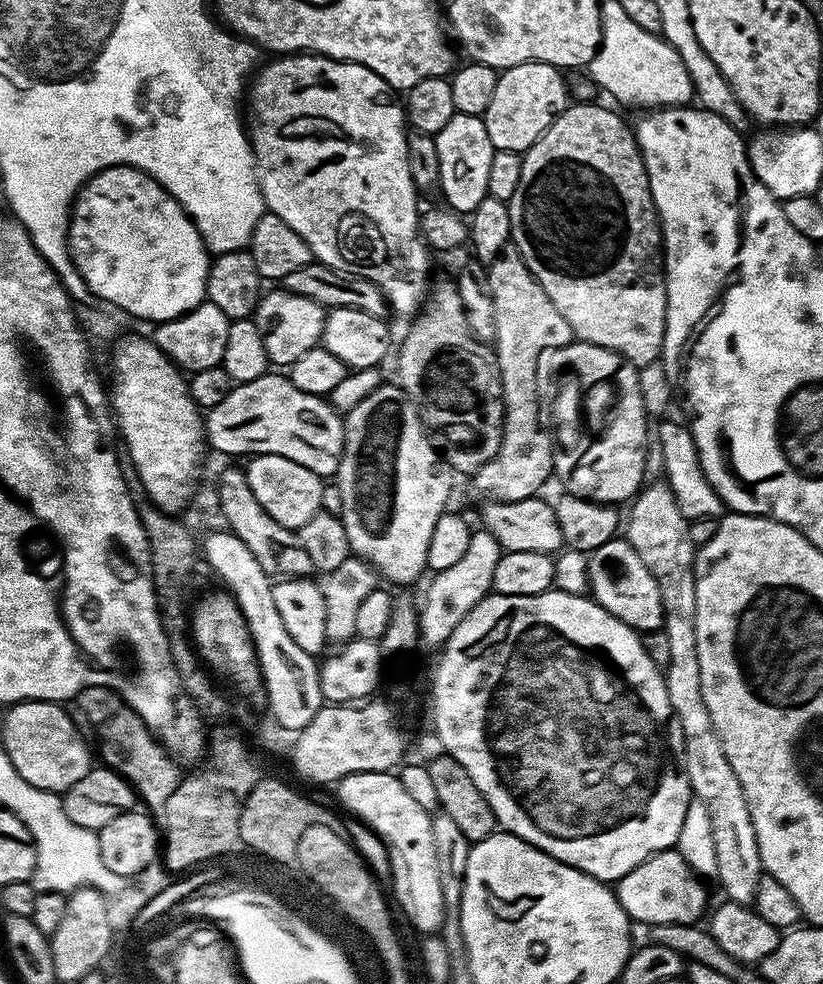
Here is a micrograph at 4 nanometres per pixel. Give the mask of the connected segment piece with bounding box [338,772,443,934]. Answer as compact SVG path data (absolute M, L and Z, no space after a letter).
M359 772L350 774L338 782L340 800L360 820L365 820L376 831L376 836L388 847L388 860L392 863L392 888L396 891L396 900L404 911L404 916L424 934L439 933L443 924L443 898L438 882L438 863L434 852L434 839L431 834L433 817L418 802L413 802L410 794L402 787L399 775L392 772Z

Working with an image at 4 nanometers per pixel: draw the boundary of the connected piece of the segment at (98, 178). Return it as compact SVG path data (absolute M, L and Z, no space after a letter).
M129 164L102 170L80 187L68 221L68 255L95 299L114 303L140 322L173 320L205 303L210 253L204 239L179 202L158 181Z

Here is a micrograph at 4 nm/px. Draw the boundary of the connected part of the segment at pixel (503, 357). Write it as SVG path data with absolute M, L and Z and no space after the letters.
M515 246L505 247L487 265L486 287L494 302L494 330L496 338L494 351L500 367L500 381L504 391L504 433L498 446L498 454L490 458L477 472L471 473L472 488L485 501L501 500L502 502L518 502L539 493L539 488L554 476L552 467L552 449L554 432L548 429L548 391L552 388L552 372L554 365L550 362L550 354L554 350L564 348L573 343L574 337L570 330L570 322L554 310L554 302L546 295L546 290L530 274L526 262L518 254Z

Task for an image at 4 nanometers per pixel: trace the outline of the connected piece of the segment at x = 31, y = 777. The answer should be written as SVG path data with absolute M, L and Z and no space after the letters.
M21 700L11 705L4 716L8 727L8 757L14 762L14 770L30 782L30 786L47 792L62 794L78 778L82 778L93 767L94 760L88 753L89 741L80 735L75 722L59 703L50 700Z

